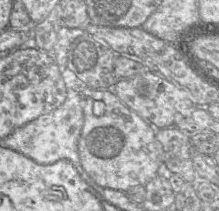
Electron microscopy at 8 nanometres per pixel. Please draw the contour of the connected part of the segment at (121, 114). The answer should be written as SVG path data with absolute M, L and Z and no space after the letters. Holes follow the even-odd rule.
M67 67L60 72L66 88L77 91L83 97L84 125L78 152L83 169L99 186L126 192L134 186L145 186L158 174L169 179L169 170L163 163L162 146L153 126L124 105L113 90L92 89ZM95 101L103 103L104 113L101 116L93 112Z

